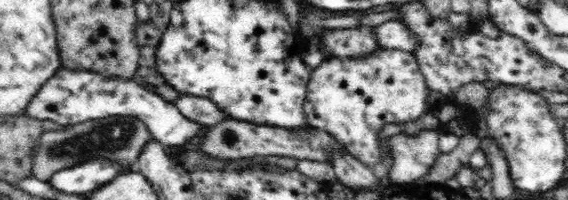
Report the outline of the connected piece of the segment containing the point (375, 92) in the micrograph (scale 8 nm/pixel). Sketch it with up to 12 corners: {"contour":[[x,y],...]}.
{"contour":[[414,53],[325,59],[303,111],[366,167],[428,106]]}

